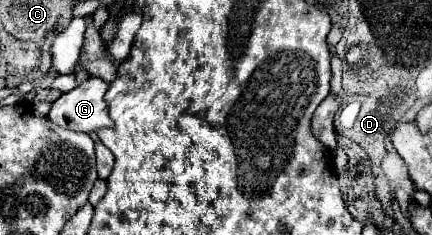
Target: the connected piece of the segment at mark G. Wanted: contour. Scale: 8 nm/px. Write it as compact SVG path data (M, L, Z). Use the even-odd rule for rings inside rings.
M88 77L76 89L64 93L50 109L48 117L66 129L92 133L100 127L112 127L106 95L108 83L100 77Z

